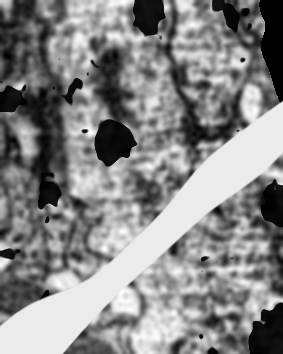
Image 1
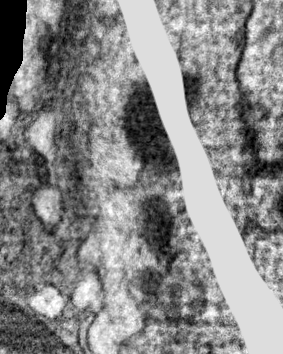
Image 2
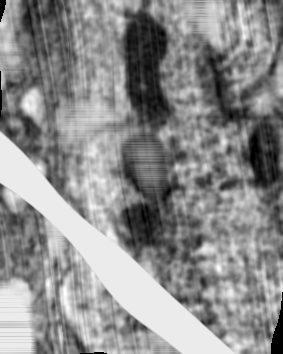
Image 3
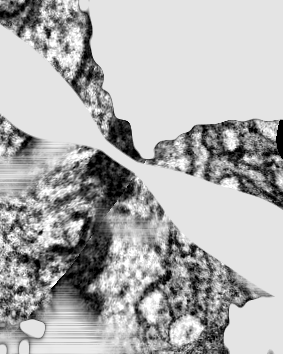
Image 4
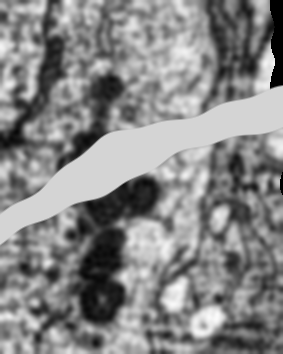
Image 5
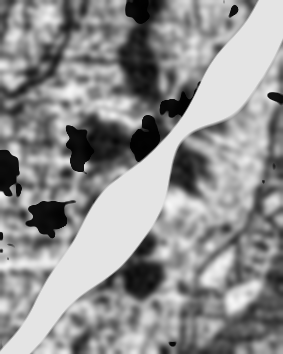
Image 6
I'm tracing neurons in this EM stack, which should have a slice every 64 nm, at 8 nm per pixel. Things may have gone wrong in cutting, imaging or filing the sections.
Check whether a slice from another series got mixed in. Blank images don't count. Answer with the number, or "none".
none

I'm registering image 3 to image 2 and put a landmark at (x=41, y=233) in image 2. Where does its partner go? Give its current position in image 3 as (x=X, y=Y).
(x=13, y=226)

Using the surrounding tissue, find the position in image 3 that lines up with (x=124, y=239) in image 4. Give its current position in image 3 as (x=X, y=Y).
(x=106, y=152)

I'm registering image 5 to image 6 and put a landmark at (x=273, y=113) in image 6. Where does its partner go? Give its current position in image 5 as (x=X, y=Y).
(x=209, y=98)

